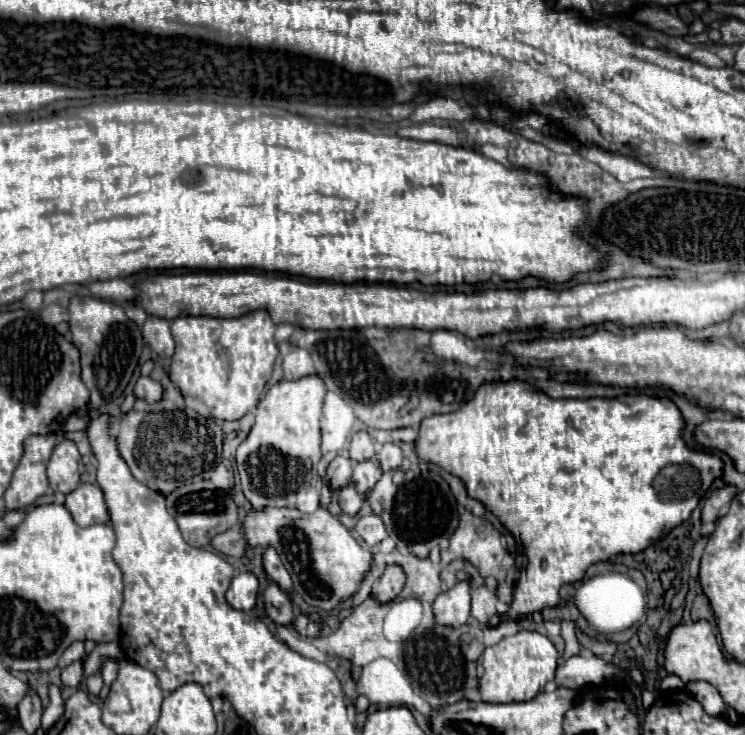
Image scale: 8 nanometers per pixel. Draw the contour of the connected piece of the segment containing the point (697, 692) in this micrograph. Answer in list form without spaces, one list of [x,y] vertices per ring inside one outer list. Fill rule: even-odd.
[[[688,682],[686,690],[708,710],[708,714],[726,714],[726,704],[720,692],[708,682]]]

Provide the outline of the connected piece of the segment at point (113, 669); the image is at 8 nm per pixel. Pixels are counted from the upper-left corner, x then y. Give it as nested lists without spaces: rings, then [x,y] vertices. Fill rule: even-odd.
[[[108,660],[104,664],[104,668],[102,668],[102,676],[104,676],[104,684],[112,684],[116,680],[116,676],[118,676],[118,662]]]

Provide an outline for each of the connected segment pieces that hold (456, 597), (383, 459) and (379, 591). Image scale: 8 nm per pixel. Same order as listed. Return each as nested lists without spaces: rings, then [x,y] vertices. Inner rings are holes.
[[[458,582],[448,592],[442,592],[432,606],[434,620],[438,626],[458,628],[466,624],[470,616],[470,586],[468,582]]]
[[[384,444],[382,450],[376,454],[376,460],[384,472],[400,468],[402,464],[402,450],[398,444]]]
[[[388,566],[380,580],[374,584],[372,594],[380,604],[388,604],[404,590],[404,570],[400,566]]]

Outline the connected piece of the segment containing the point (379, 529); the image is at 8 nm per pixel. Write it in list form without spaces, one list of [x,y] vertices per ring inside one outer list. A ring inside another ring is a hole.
[[[376,514],[362,516],[356,524],[356,532],[368,546],[376,546],[378,542],[382,542],[388,536],[384,530],[384,524],[380,522],[380,518],[376,518]]]

